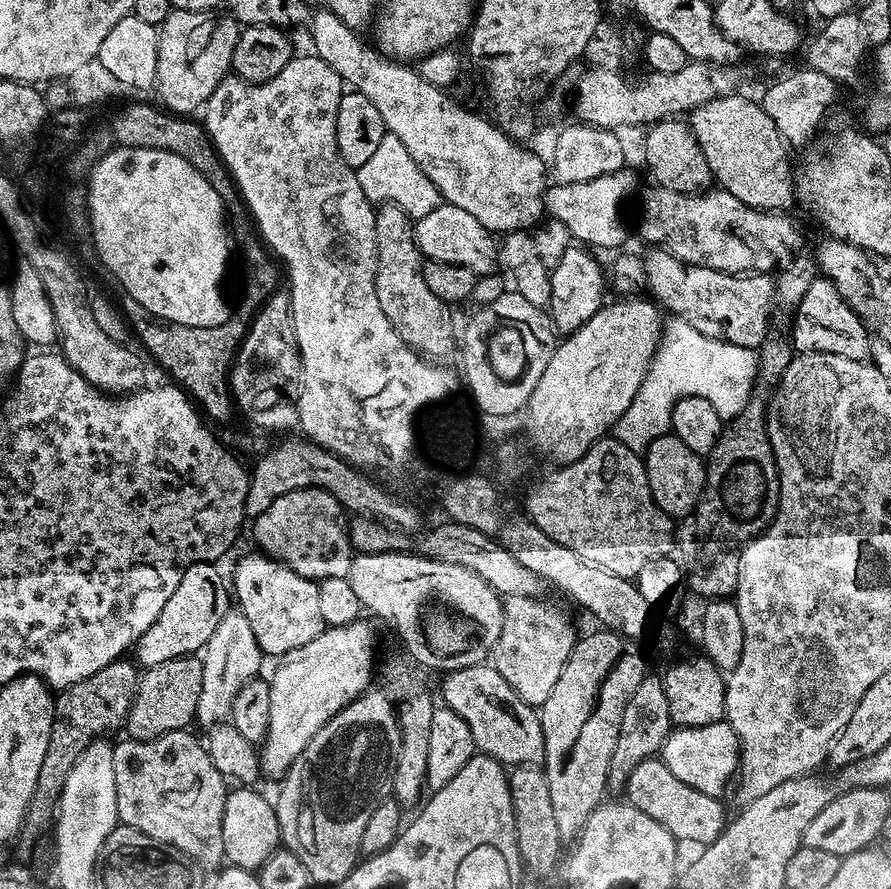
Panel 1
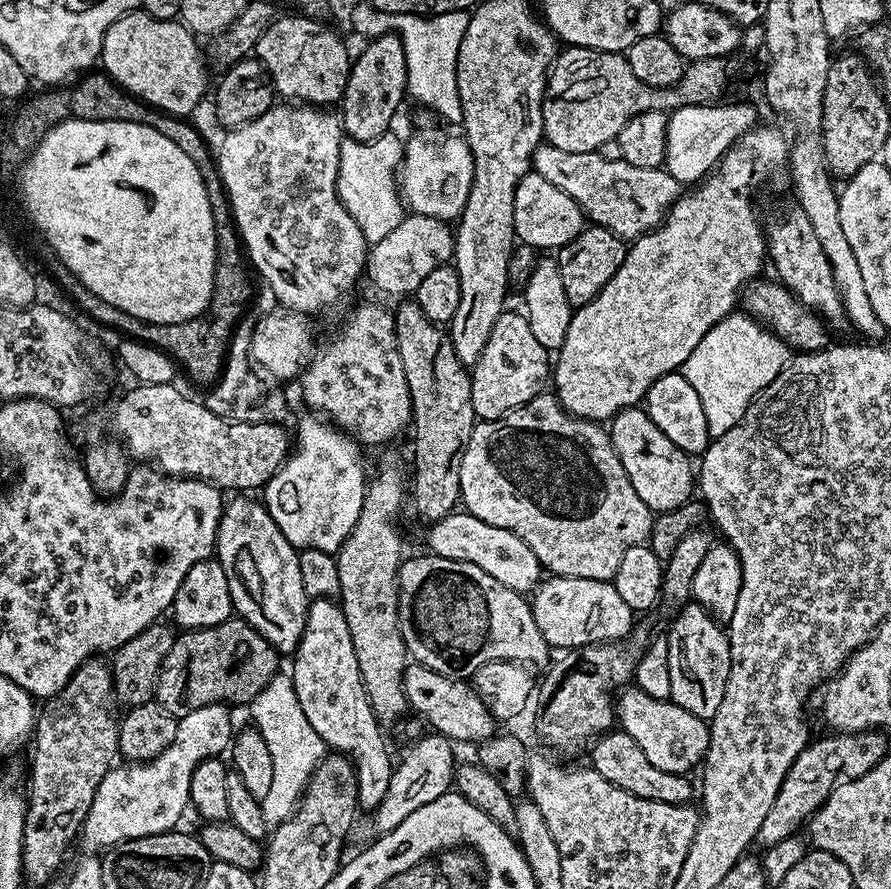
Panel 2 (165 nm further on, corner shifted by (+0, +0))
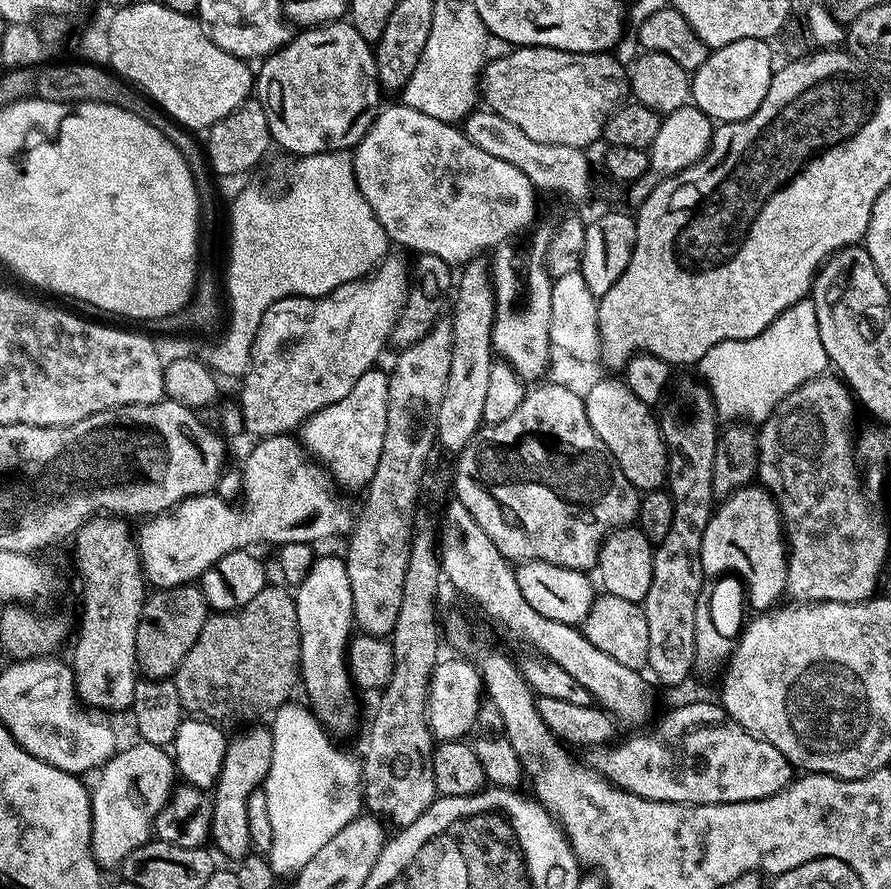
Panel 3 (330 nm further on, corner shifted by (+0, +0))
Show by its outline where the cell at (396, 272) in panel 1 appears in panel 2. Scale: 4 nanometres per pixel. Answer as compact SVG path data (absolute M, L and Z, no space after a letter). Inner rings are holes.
M415 302L404 304L395 309L396 345L402 358L402 370L406 374L406 382L412 399L412 423L410 432L416 435L412 448L416 453L412 456L412 464L416 473L410 476L410 504L427 522L435 522L457 511L460 499L460 471L462 470L462 454L466 450L466 442L470 442L470 434L474 430L478 417L472 405L472 377L469 369L454 354L452 337L441 325L426 318L420 305Z

